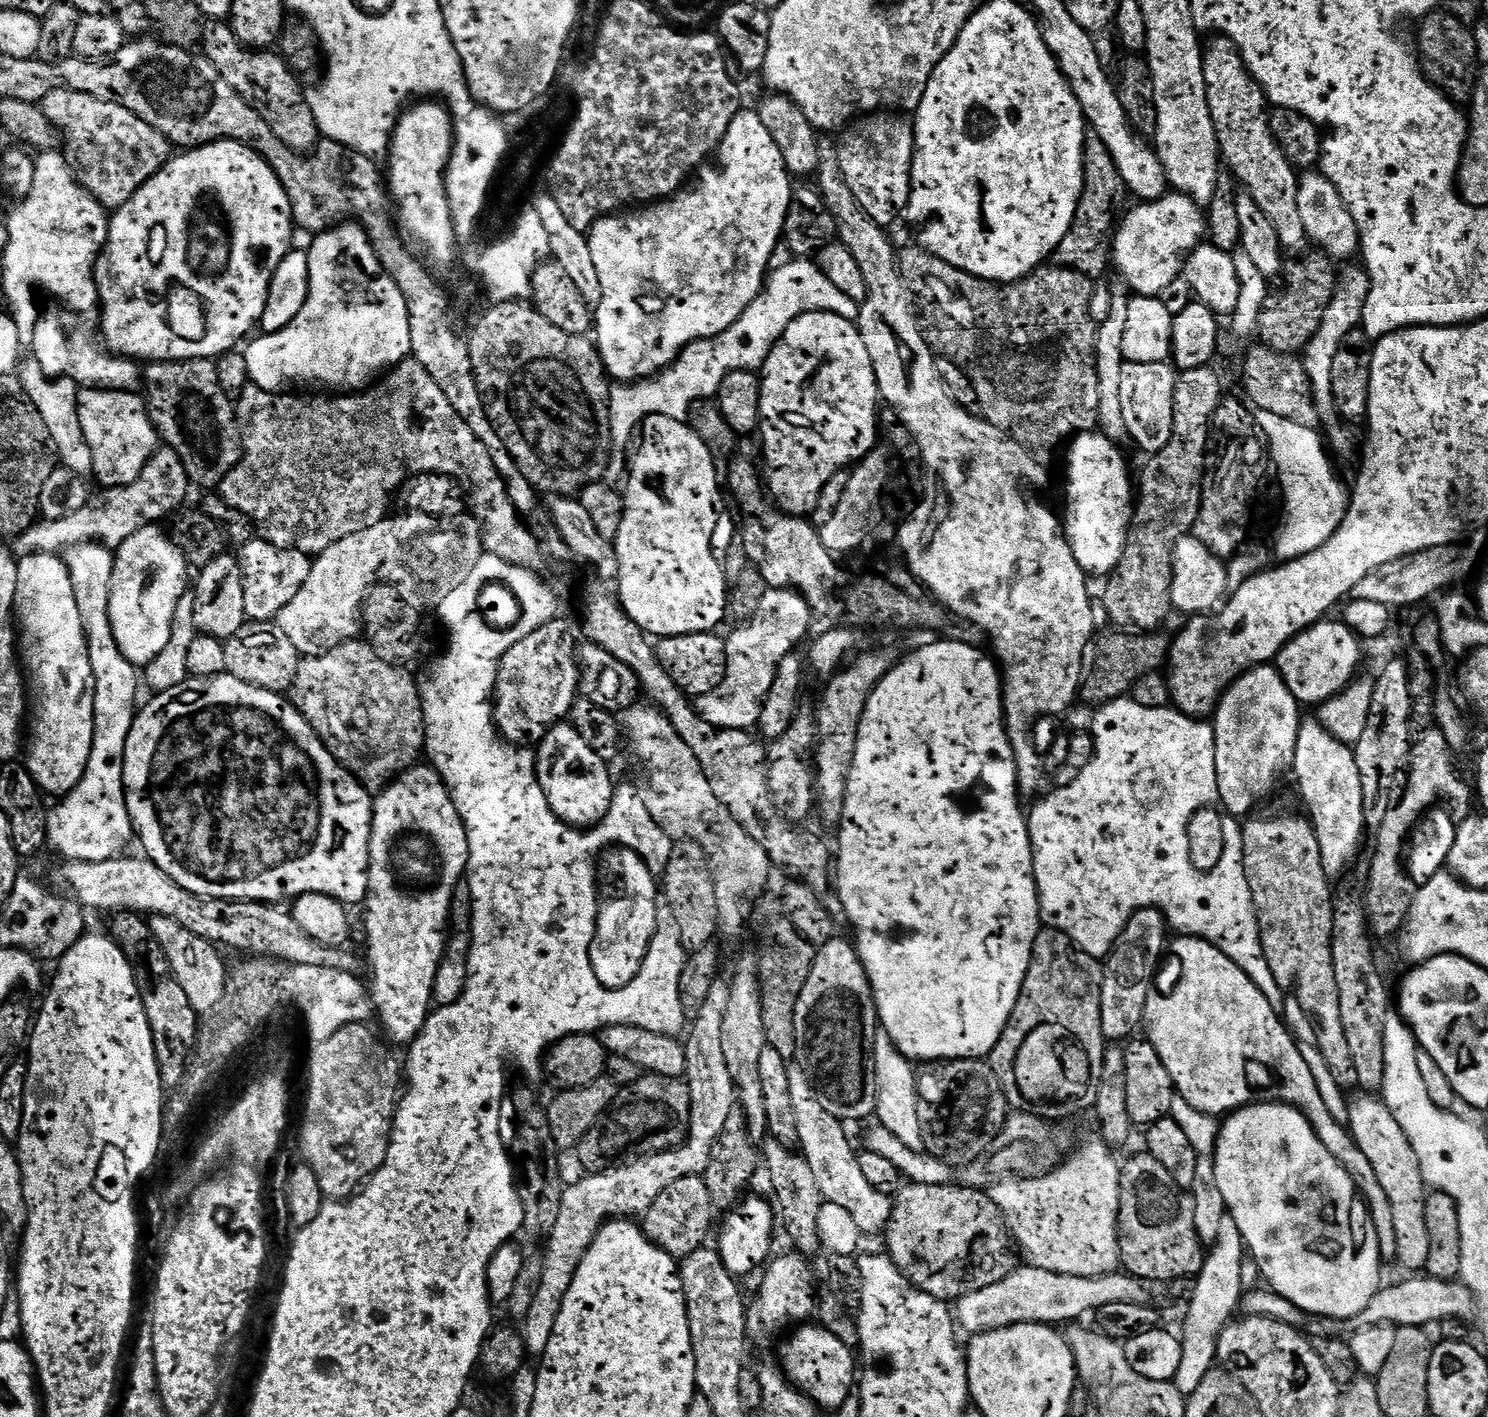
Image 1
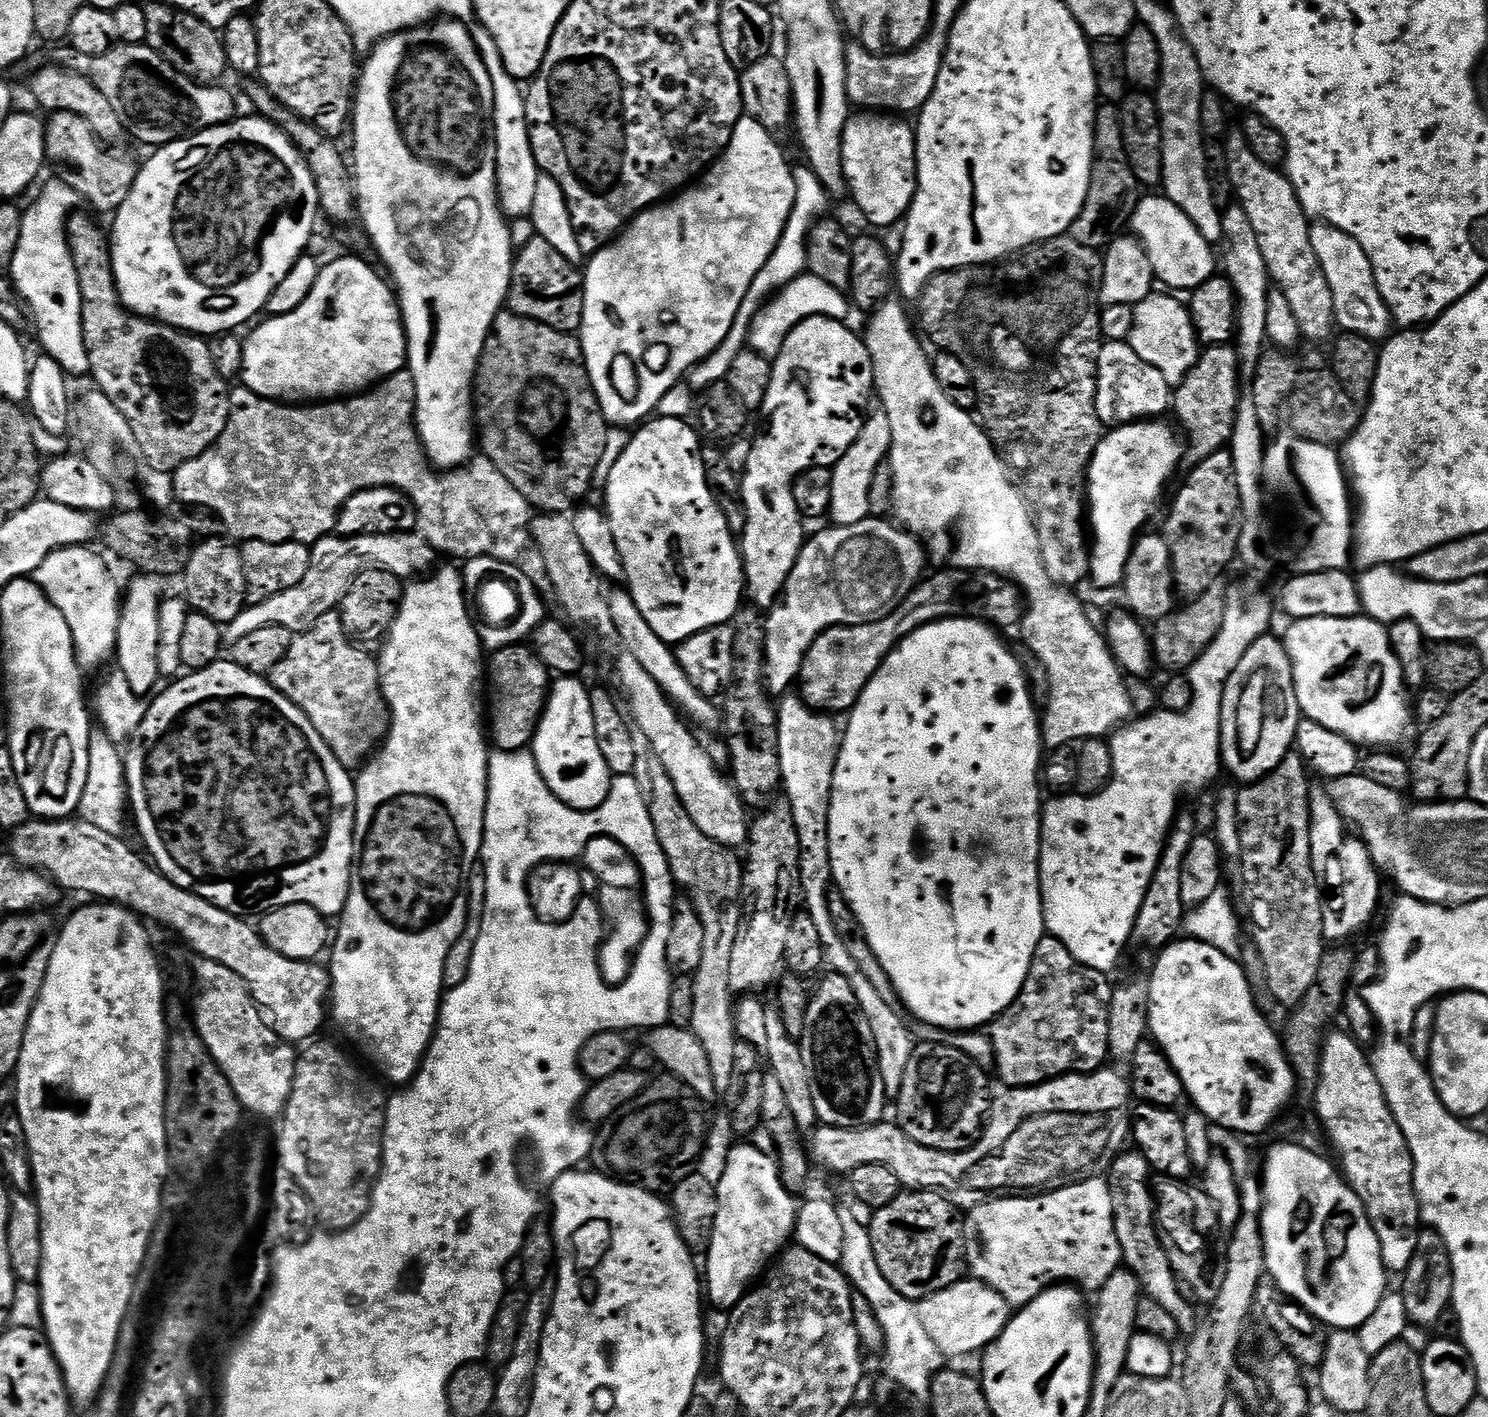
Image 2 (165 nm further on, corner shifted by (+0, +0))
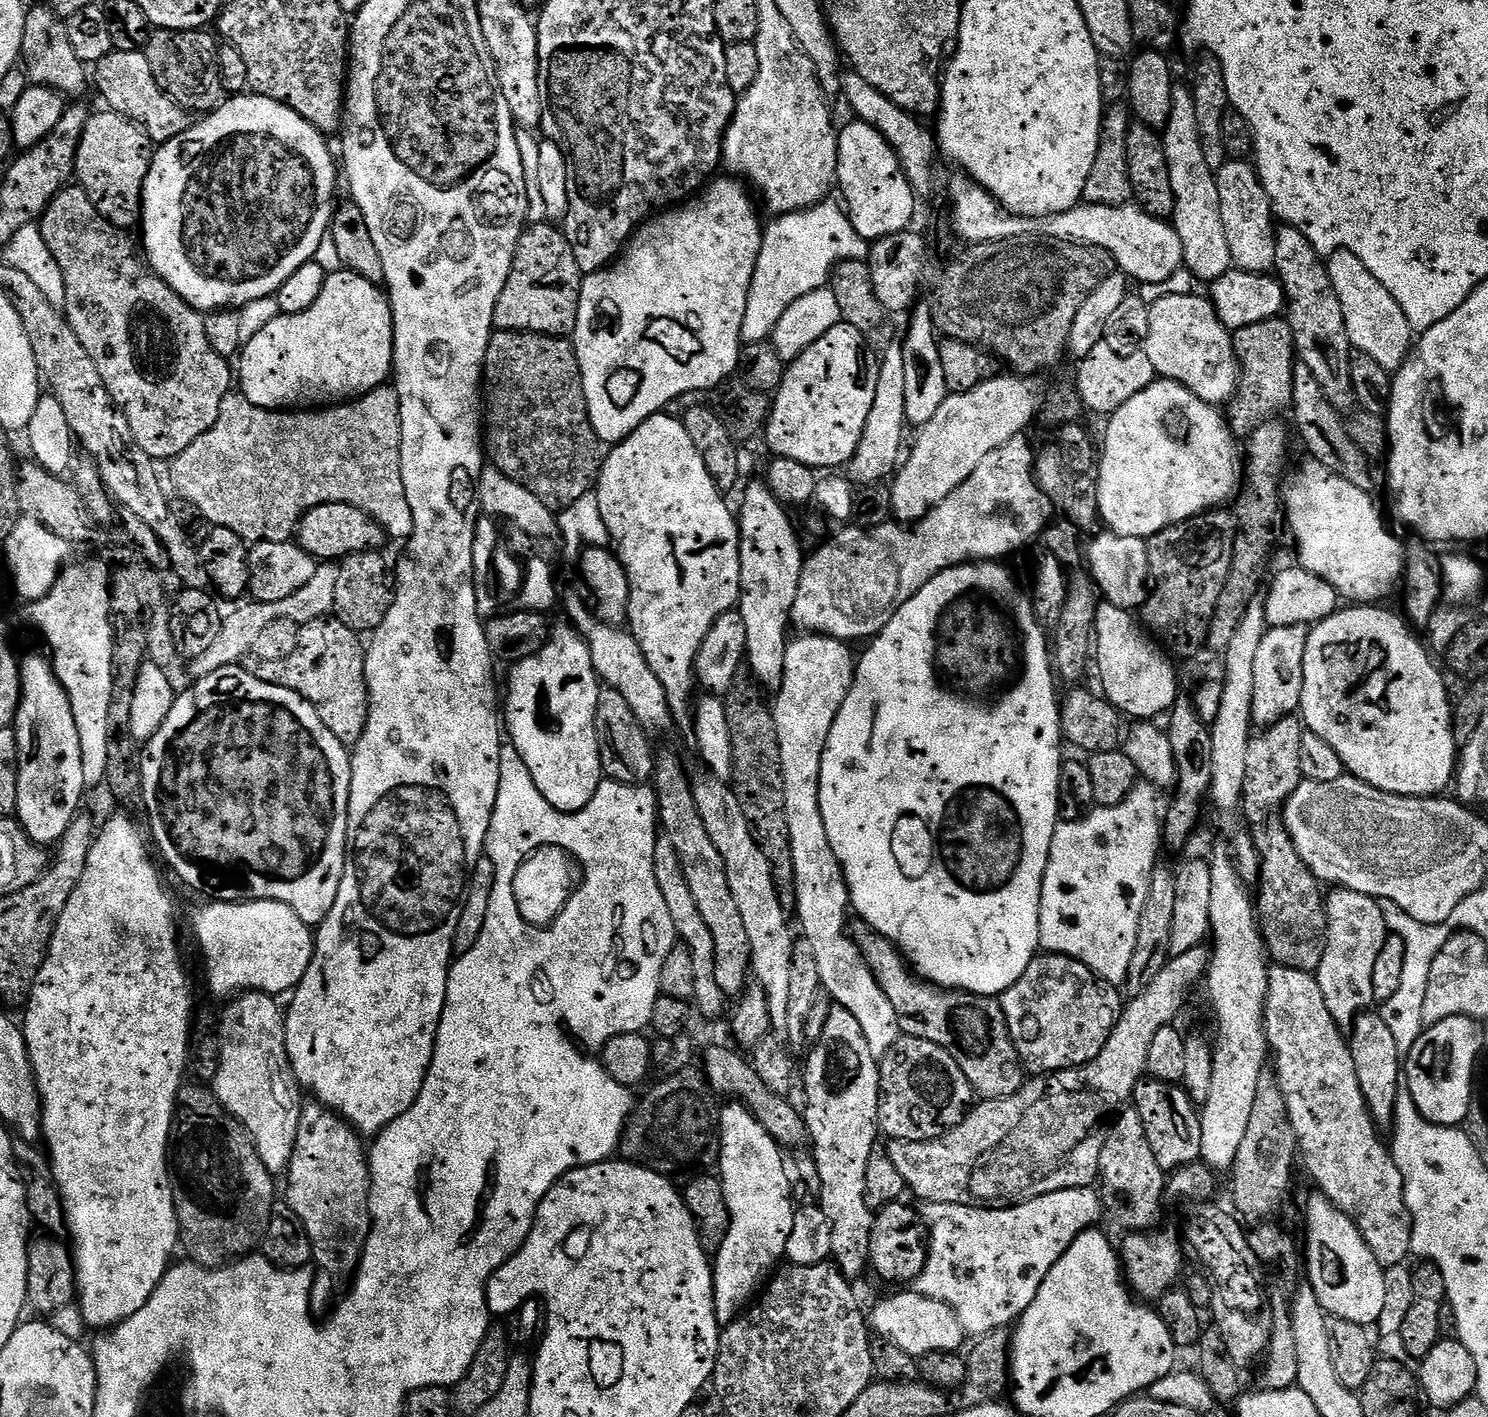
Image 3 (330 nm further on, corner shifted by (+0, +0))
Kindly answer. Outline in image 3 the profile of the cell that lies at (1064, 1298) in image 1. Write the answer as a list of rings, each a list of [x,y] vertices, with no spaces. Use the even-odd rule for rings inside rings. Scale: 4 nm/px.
[[[915,1290],[893,1292],[896,1292],[893,1296],[877,1302],[872,1316],[870,1312],[870,1328],[879,1339],[894,1342],[894,1346],[917,1358],[931,1352],[961,1351],[960,1347],[963,1346],[964,1340],[966,1341],[966,1333],[948,1304],[929,1300]]]

